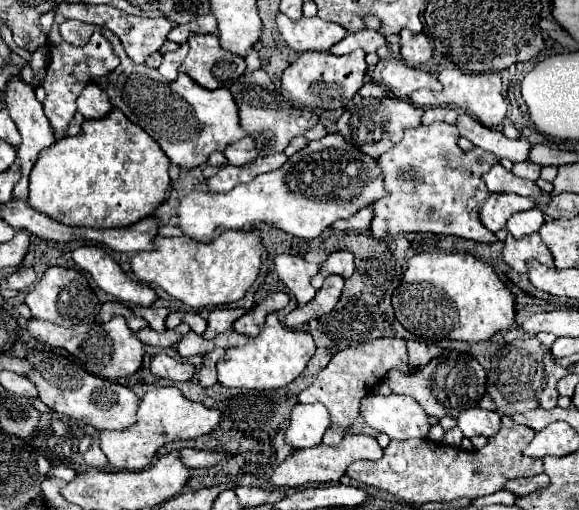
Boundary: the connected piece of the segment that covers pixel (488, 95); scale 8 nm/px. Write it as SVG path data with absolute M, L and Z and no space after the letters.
M452 68L452 70L442 70L438 80L444 86L442 92L432 92L428 88L422 88L410 96L410 102L416 106L422 106L422 108L458 106L458 108L470 112L484 126L490 126L490 128L500 126L500 122L506 116L506 102L502 96L502 80L496 72L492 72L492 74L464 74L458 68Z

